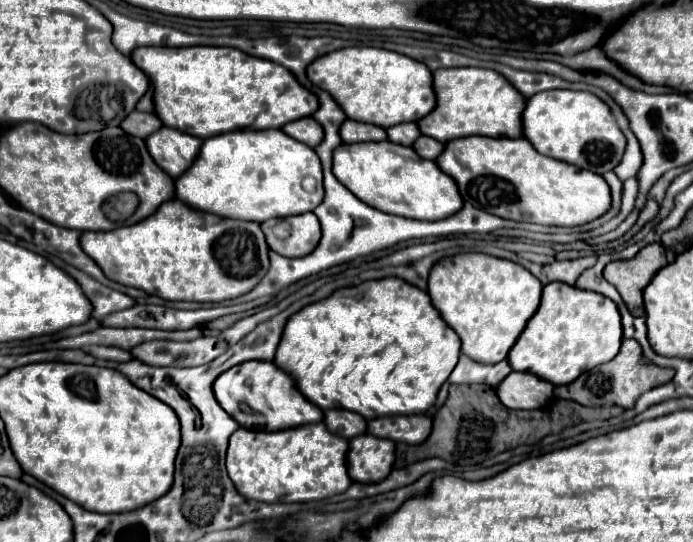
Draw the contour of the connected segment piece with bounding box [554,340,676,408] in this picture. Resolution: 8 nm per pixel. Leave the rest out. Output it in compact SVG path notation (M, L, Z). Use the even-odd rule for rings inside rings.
M624 340L620 352L616 354L614 360L596 366L594 370L582 374L574 382L566 386L556 386L554 394L564 400L574 400L582 406L622 406L622 408L632 408L634 402L648 390L662 386L674 378L672 368L660 368L656 364L650 364L648 358L642 360L642 348L636 340Z

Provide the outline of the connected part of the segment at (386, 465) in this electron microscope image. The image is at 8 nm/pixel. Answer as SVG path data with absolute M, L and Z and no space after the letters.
M360 434L350 440L348 474L354 482L370 484L384 480L394 464L396 444L392 440L376 440L376 436Z

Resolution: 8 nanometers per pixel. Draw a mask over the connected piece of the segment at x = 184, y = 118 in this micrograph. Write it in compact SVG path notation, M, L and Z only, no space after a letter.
M144 46L132 52L132 62L152 80L154 84L154 112L160 116L160 122L170 128L188 132L190 136L210 138L216 134L232 130L268 130L282 128L284 124L312 116L318 108L318 98L302 88L298 80L270 60L254 58L238 48L216 48L216 46L188 46L188 48L168 48L168 46Z

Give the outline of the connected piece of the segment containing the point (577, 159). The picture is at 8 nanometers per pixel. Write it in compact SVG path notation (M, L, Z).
M552 90L526 98L524 138L544 156L574 164L594 174L612 170L624 156L626 138L614 122L610 108L590 92Z

